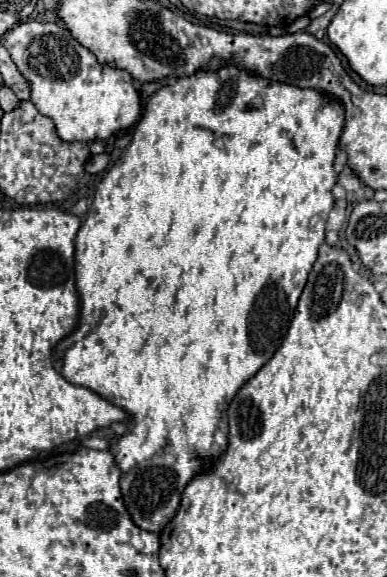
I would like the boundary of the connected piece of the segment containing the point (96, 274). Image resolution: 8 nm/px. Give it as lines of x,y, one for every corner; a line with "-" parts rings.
222,66
218,70
198,70
196,74
192,76
184,76
184,78
178,78
174,84
166,84
162,88
158,88
158,92
154,96
150,96
146,108
144,108
144,114
140,118
140,122
136,124
134,128
134,136
132,136
132,142
128,144
128,148
124,150
124,154
120,156
120,160
114,162
114,166
106,172
106,176
102,178
102,182
98,184
96,188
96,194
94,194
94,202
88,210
88,216
86,220
82,222
78,234
76,234
76,290
78,290
78,296
80,296
80,324
78,324
78,330
74,330
68,338
64,338
56,352
58,352
58,368
60,368
60,374
76,384
76,386
84,386
84,388
92,388
92,392
96,392
98,396
106,398
110,404
122,404
124,410
128,410
132,422
132,432
122,436
118,440
118,444
110,446
110,452
116,456
116,462
122,470
122,494
124,494
124,502
126,502
126,508
132,516
132,520
142,528
142,530
148,530
148,532
160,532
170,520
172,516
176,514
178,506
180,506
180,494
184,490
184,486
190,482
190,478
194,474
198,474
202,470
202,466
214,458
214,456
220,456
224,450
226,450
226,444
228,444
228,418
226,418
226,408
230,404
230,400
234,398
234,394
238,392
238,388
252,376
256,374
256,370
260,370
260,366
264,366
264,362
268,362
268,358
272,358
272,354
276,352
276,344
282,342
282,338
286,336
286,330
290,326
290,320
294,316
294,310
296,310
296,304
298,304
298,298
300,298
300,292
306,284
306,278
316,262
316,256
318,256
318,248
320,244
324,242
324,228
326,228
326,220
328,220
328,214
330,210
334,208
334,196
332,196
332,186
336,184
338,180
338,172
334,170
334,158
336,158
336,148
338,148
338,140
340,140
340,134
342,134
342,126
344,126
344,106
342,102
330,98
328,94
320,92
320,90
314,90
314,88
298,88
298,86
292,86
292,84
282,84
282,82
270,82
266,78
260,78
256,74
250,74
246,72
244,68
236,68
236,66

